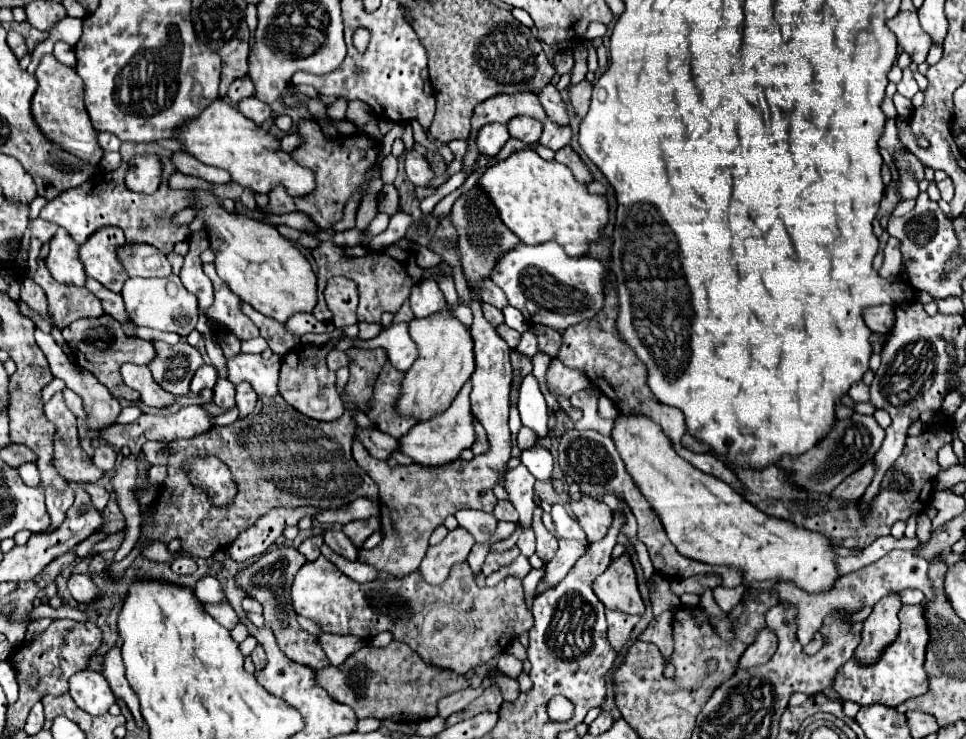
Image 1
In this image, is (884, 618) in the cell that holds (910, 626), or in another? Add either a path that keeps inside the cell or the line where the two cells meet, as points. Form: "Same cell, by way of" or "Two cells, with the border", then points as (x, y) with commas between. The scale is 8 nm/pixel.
Two cells, with the border (878, 658), (881, 658), (881, 655), (885, 652), (886, 646), (892, 645), (897, 640), (900, 631), (900, 621), (898, 618), (898, 614), (902, 606)

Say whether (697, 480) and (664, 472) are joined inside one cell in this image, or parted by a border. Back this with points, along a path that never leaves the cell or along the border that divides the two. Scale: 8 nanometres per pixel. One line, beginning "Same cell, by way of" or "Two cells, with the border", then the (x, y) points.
Same cell, by way of (681, 478)

